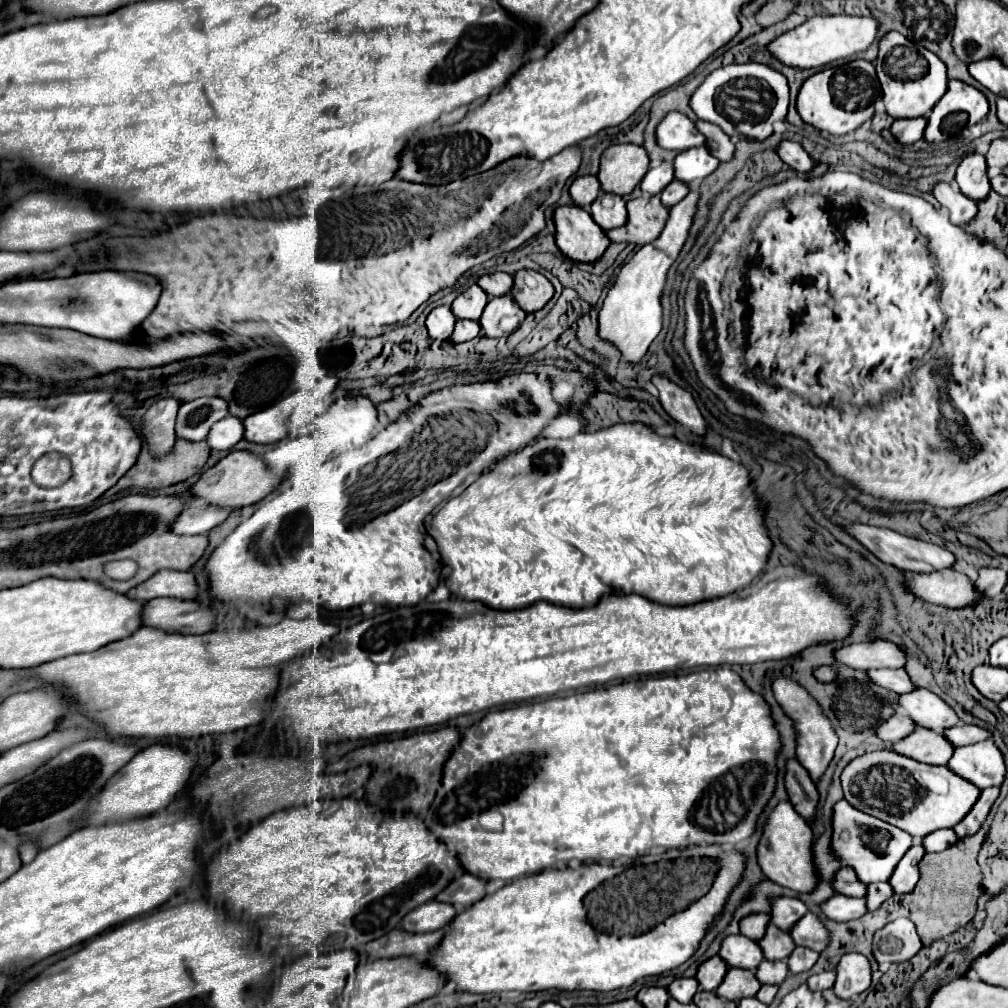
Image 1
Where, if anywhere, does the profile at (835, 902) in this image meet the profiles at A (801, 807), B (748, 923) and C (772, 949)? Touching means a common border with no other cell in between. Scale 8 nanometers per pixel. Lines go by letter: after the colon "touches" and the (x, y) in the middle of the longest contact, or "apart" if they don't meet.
A: apart
B: apart
C: apart

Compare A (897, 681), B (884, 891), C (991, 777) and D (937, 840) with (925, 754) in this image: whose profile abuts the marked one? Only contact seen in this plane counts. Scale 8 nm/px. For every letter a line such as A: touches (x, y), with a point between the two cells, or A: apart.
A: apart
B: apart
C: touches (951, 756)
D: apart

